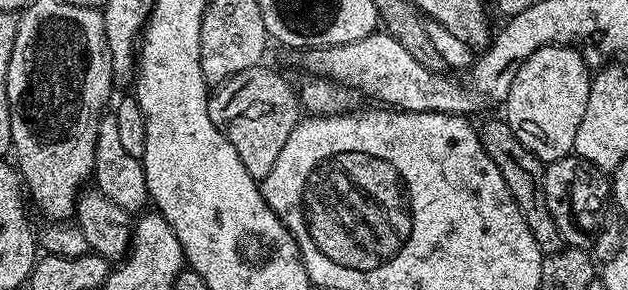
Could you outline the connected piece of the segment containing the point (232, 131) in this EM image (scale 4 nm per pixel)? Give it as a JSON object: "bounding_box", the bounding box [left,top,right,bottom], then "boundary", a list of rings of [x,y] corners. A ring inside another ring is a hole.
{"bounding_box":[207,65,301,181],"boundary":[[[260,65],[245,69],[224,83],[218,84],[210,92],[207,112],[209,121],[213,121],[213,125],[226,137],[229,145],[237,149],[237,157],[241,157],[241,165],[249,169],[249,173],[256,181],[261,181],[269,177],[273,165],[277,165],[277,157],[281,154],[281,148],[285,146],[285,141],[289,141],[289,133],[293,133],[293,129],[298,125],[301,118],[301,104],[294,86],[291,88],[277,72],[270,71],[267,65]]]}

